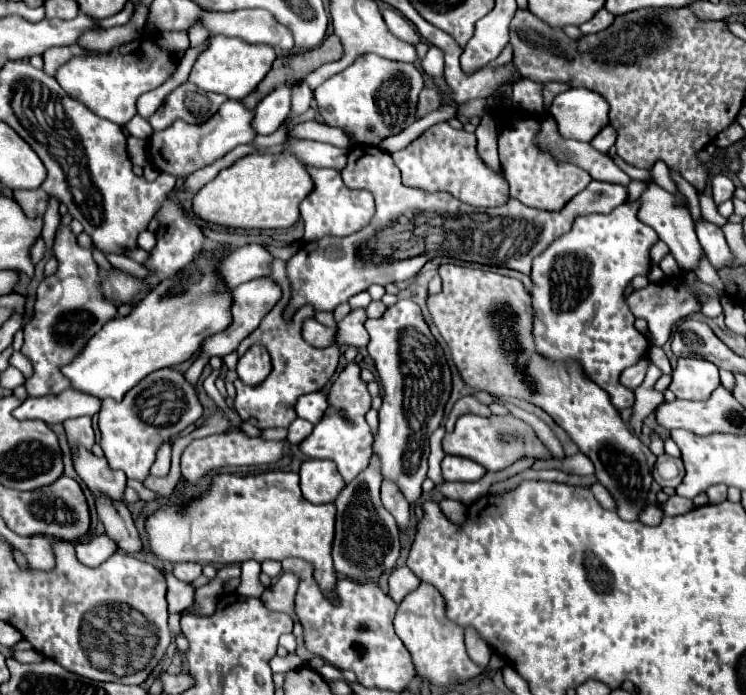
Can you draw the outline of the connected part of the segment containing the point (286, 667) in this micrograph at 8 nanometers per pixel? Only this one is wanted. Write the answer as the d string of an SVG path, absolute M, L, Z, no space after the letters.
M291 653L291 655L287 655L287 657L279 657L279 655L275 655L275 657L269 661L269 667L271 667L273 673L293 671L293 669L297 669L299 665L301 665L301 659L299 659L295 653Z

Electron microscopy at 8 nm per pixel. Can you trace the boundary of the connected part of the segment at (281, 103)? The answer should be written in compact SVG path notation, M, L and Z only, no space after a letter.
M293 83L279 85L273 93L269 93L255 109L253 127L259 135L271 135L275 133L281 123L291 113L291 87Z

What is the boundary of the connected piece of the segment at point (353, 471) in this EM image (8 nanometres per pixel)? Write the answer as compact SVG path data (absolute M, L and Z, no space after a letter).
M349 363L333 383L329 391L329 409L323 419L315 425L313 433L301 441L299 449L313 459L331 459L337 463L339 473L347 483L351 483L367 465L373 451L373 435L365 421L365 413L371 409L371 395L367 385L359 377L359 365Z

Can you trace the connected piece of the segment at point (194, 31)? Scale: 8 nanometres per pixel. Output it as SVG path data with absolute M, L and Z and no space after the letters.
M193 25L193 27L189 29L191 47L197 47L197 45L201 45L201 43L207 39L207 35L209 35L209 31L207 31L203 25Z

